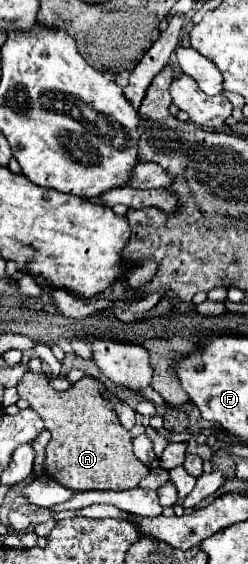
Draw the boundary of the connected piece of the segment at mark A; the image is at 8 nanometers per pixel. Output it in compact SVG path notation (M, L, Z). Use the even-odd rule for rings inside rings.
M32 371L20 379L18 395L42 417L46 429L52 433L46 445L44 467L56 483L70 491L124 491L138 487L148 469L132 453L130 431L124 429L116 413L100 395L102 383L98 379L80 379L68 391L54 391L50 379Z

